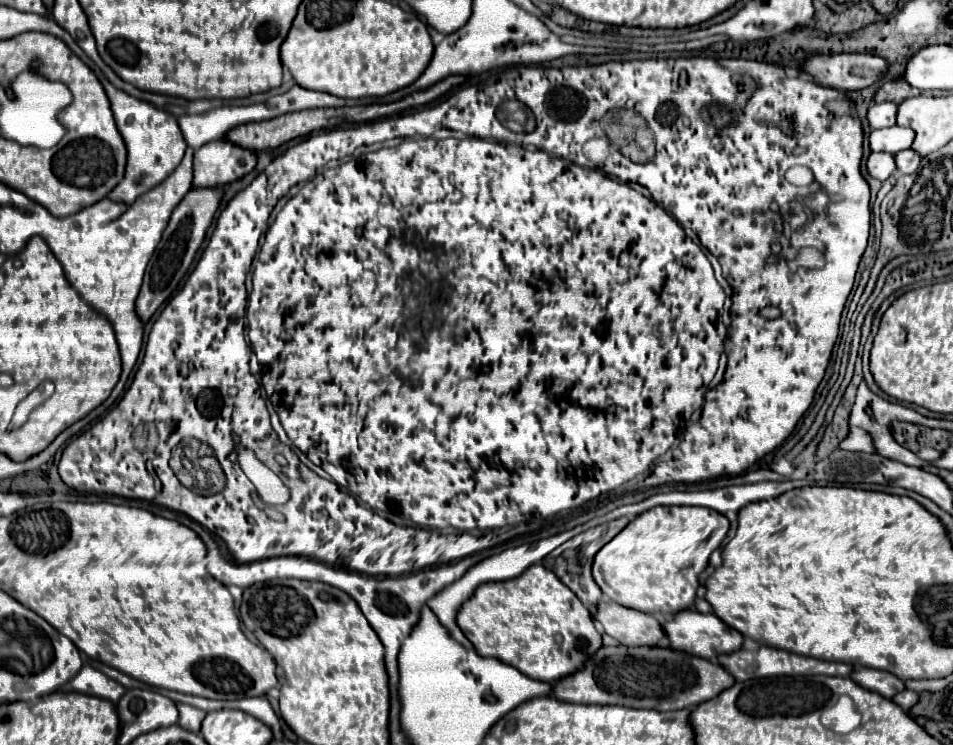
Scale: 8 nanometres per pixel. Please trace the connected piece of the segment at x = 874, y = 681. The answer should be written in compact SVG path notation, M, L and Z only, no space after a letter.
M859 668L851 674L851 678L859 684L863 684L867 690L879 692L885 698L893 698L897 692L905 690L905 682L897 680L897 676L893 676L891 672L881 672L881 670L873 670L873 668Z

